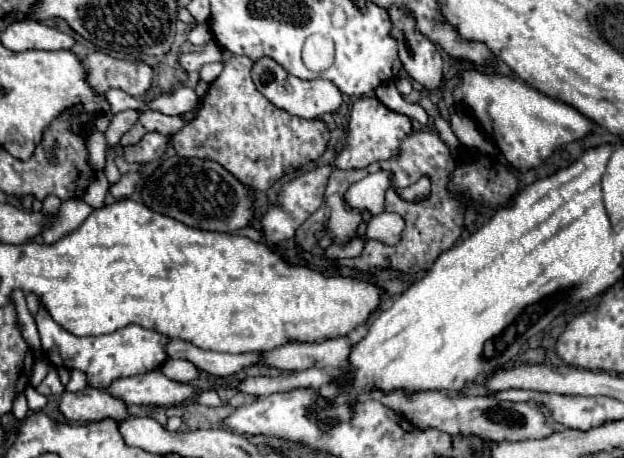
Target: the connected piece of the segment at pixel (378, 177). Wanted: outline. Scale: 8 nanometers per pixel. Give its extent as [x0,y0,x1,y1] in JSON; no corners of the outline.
[344,170,390,216]

